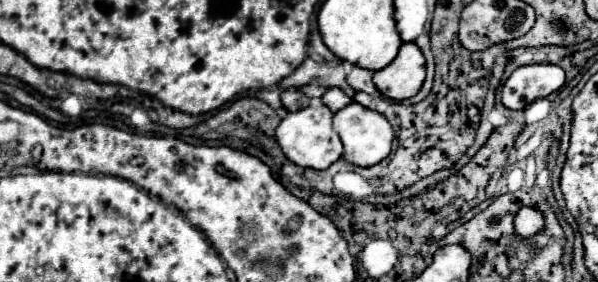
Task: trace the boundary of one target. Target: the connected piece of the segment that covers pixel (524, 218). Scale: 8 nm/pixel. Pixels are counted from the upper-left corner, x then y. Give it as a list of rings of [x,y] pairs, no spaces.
[[[521,206],[513,216],[513,236],[517,240],[531,240],[545,228],[545,216],[537,206]]]

